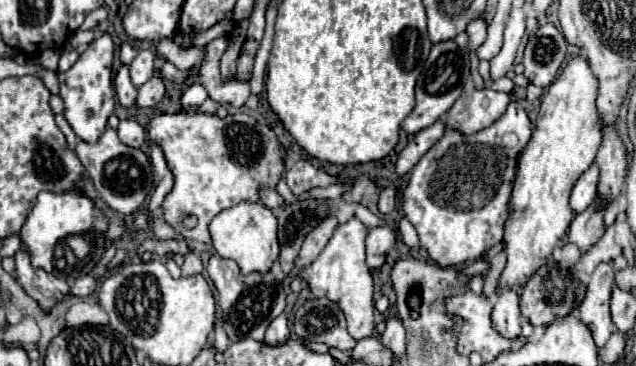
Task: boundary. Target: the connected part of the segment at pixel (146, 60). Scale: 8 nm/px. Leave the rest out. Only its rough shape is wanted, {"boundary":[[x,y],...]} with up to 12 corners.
{"boundary":[[142,50],[130,64],[130,80],[142,86],[154,76],[154,52]]}

